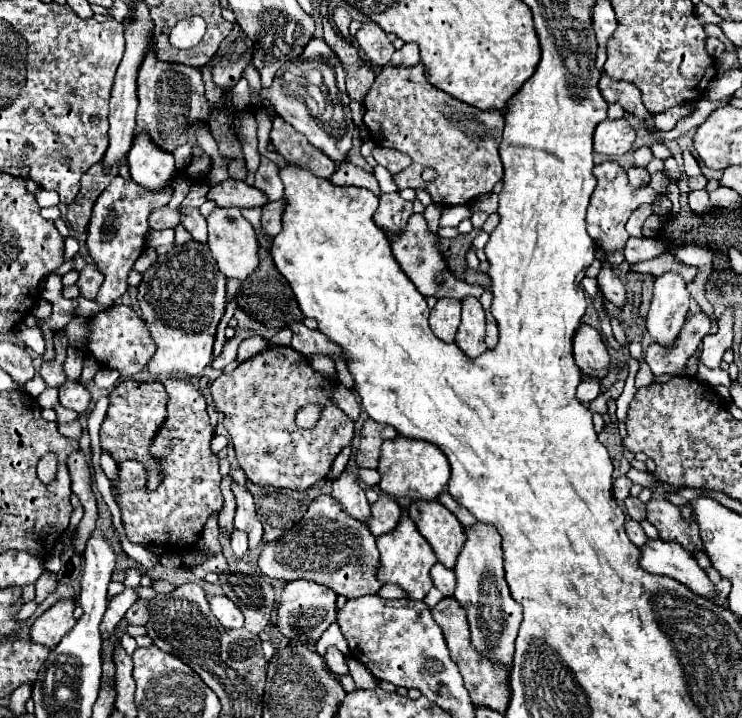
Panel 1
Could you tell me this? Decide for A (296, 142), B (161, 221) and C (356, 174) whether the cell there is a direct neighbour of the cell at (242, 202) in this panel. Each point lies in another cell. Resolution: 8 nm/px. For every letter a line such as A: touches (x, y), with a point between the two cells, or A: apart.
A: apart
B: apart
C: apart

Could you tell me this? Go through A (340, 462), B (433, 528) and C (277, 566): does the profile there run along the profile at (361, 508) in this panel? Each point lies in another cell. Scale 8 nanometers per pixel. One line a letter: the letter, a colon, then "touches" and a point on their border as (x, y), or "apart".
A: touches (337, 475)
B: apart
C: touches (345, 511)

